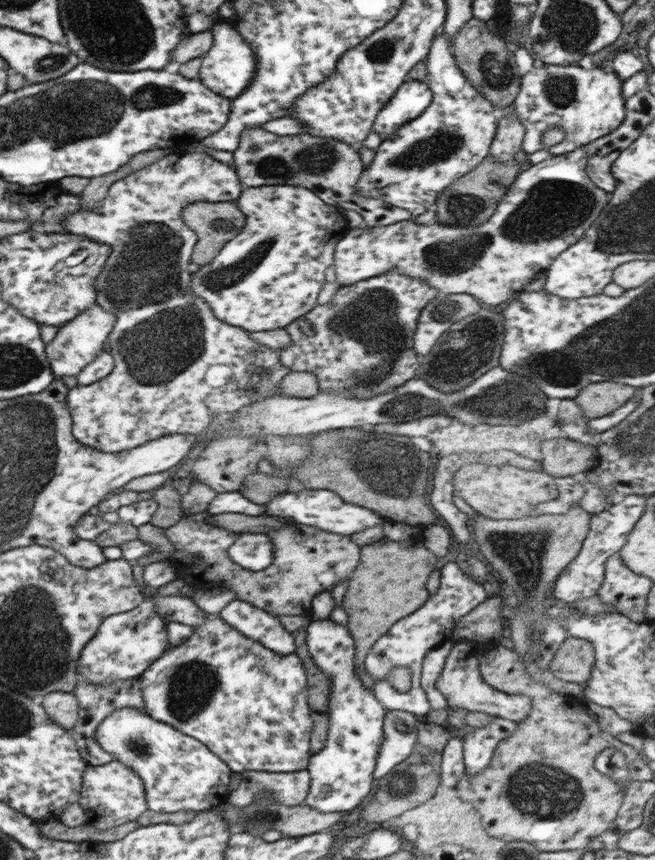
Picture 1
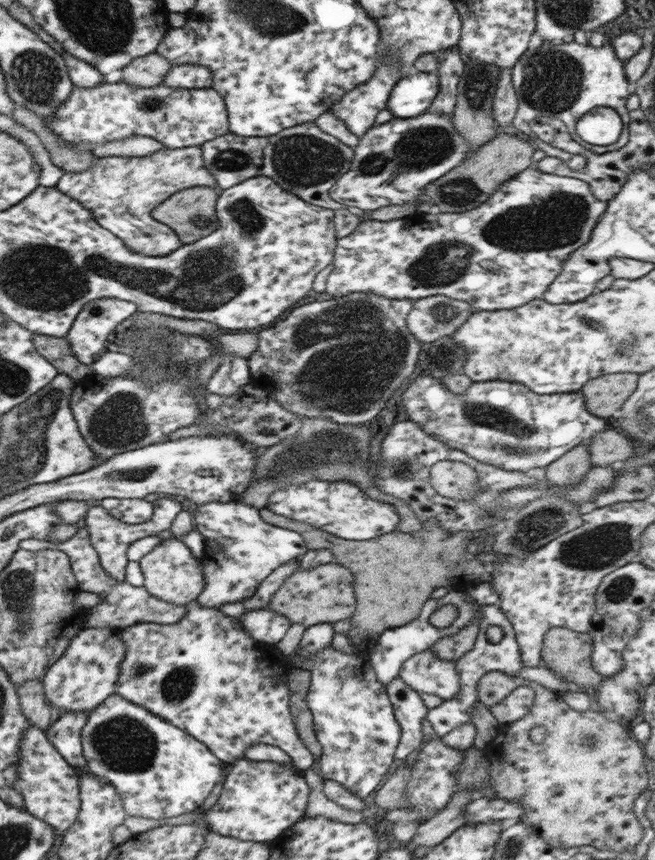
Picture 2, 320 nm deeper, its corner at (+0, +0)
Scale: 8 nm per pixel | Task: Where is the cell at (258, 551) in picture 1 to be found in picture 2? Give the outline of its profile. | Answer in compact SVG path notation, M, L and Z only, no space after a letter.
M242 501L201 504L191 512L191 518L193 528L204 538L207 552L202 566L204 589L196 598L201 607L217 609L222 604L249 598L274 568L307 551L296 532L263 522L258 509Z

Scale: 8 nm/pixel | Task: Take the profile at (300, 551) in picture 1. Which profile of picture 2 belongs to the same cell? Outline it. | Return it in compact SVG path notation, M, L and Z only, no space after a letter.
M298 562L296 569L273 593L267 608L286 616L291 623L299 623L306 627L349 619L355 604L351 580L353 580L351 574L343 566L337 566L335 562L320 564L315 568L300 568Z

